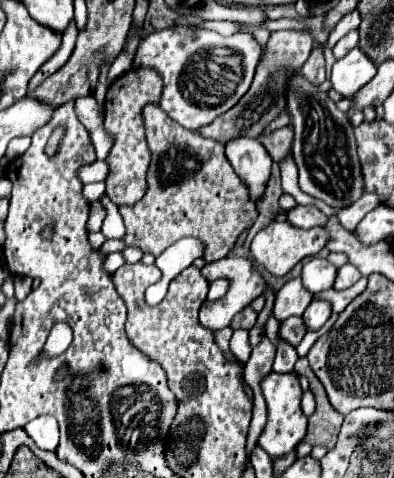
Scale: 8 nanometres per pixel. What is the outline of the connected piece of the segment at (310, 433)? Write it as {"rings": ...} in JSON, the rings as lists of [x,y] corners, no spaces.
{"rings":[[[299,358],[295,364],[295,372],[301,376],[307,376],[309,380],[309,388],[317,400],[317,408],[315,412],[309,416],[309,424],[307,424],[307,434],[303,438],[303,442],[309,442],[311,446],[317,444],[325,444],[327,448],[333,448],[337,442],[337,434],[339,428],[343,424],[343,416],[329,404],[327,394],[321,386],[321,382],[317,380],[317,376],[311,372],[307,358]]]}

